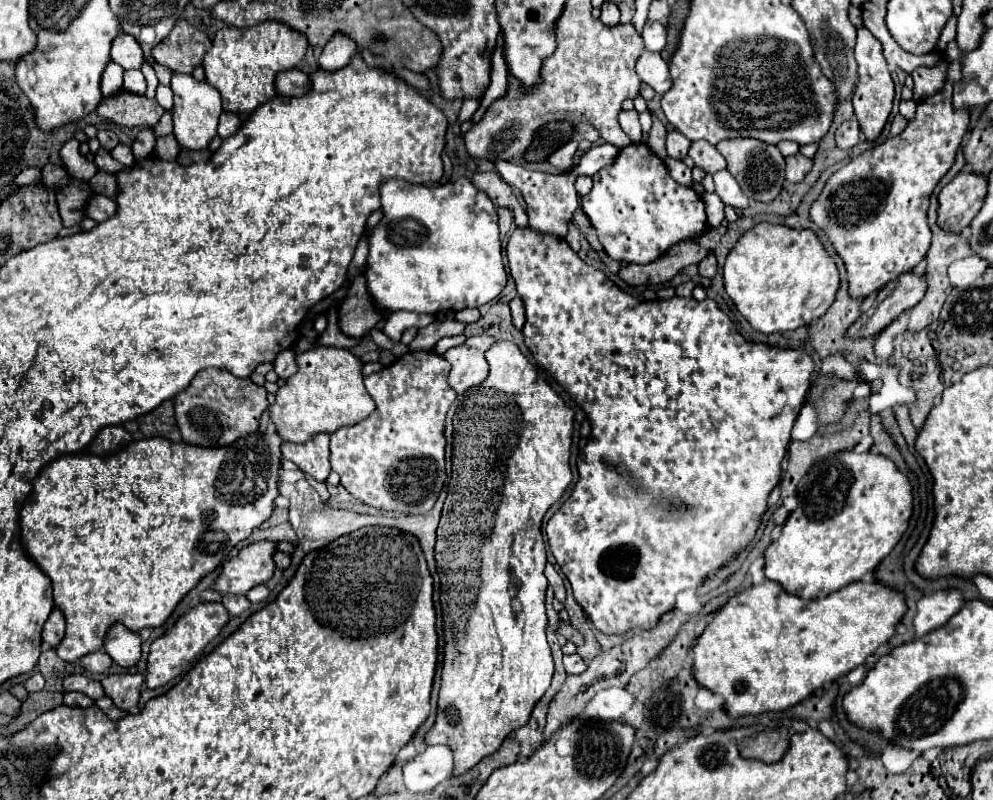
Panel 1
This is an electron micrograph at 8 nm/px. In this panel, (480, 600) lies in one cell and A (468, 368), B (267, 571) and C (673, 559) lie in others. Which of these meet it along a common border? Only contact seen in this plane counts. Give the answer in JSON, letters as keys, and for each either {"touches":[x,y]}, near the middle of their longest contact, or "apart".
{"A":{"touches":[488,369]},"B":"apart","C":{"touches":[535,364]}}

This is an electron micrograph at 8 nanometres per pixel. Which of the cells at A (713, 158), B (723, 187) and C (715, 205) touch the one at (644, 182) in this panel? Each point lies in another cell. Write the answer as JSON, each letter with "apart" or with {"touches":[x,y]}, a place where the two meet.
{"A":"apart","B":"apart","C":{"touches":[705,211]}}

